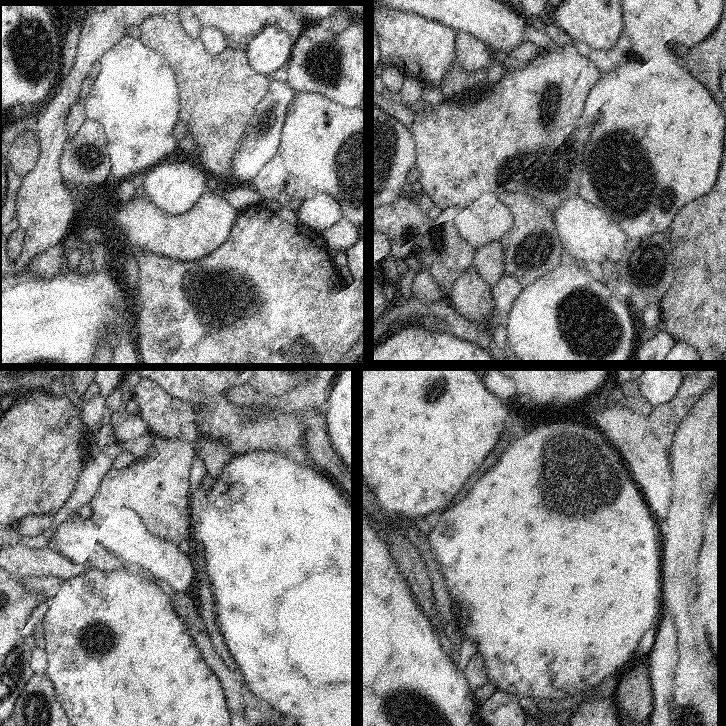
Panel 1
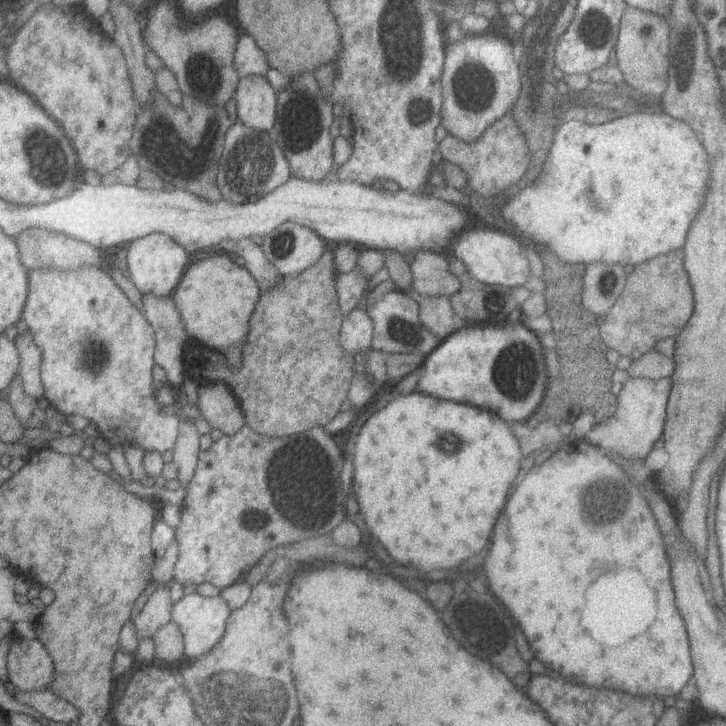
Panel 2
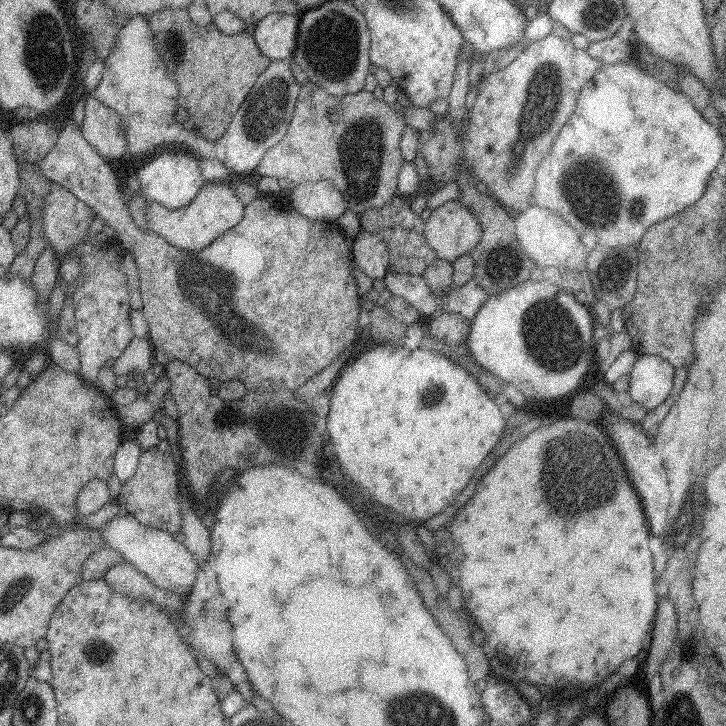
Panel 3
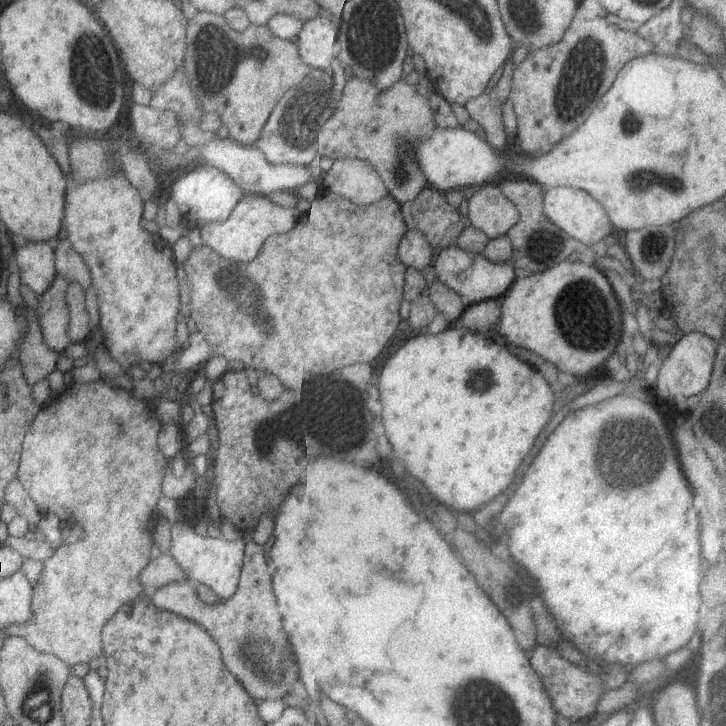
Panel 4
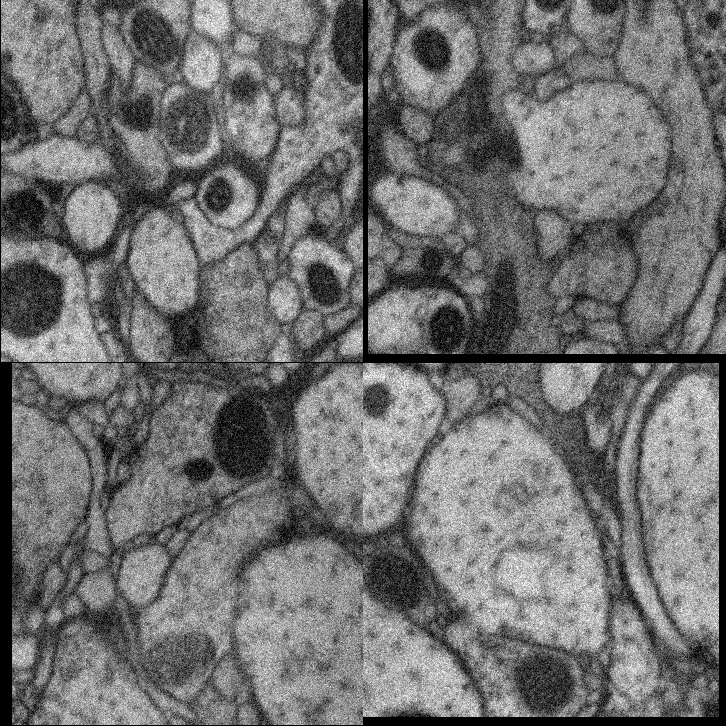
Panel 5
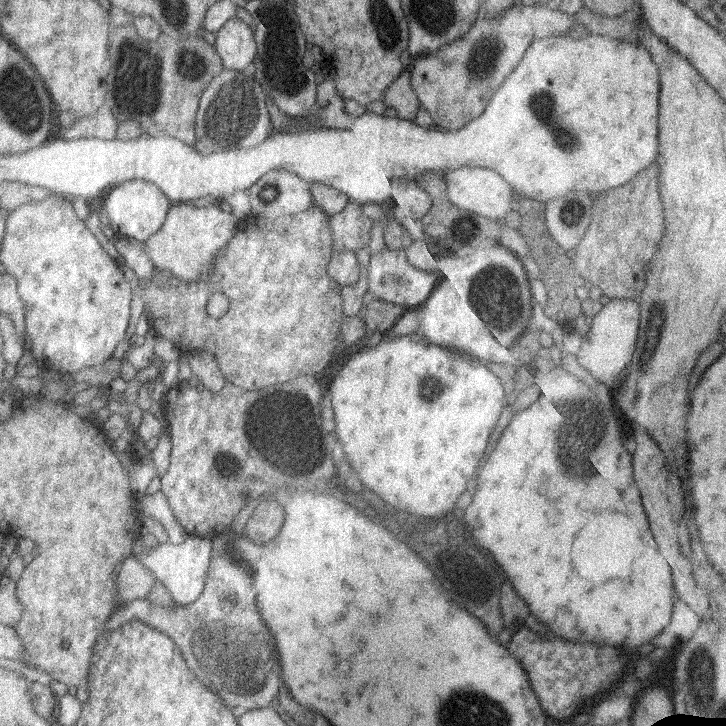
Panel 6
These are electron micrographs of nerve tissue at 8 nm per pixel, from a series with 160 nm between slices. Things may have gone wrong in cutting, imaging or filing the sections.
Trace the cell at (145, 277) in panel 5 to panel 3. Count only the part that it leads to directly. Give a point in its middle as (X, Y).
(203, 221)

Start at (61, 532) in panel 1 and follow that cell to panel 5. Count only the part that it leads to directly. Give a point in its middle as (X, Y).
(144, 568)

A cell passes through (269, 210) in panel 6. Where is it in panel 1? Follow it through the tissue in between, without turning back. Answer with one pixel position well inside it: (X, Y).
(318, 213)

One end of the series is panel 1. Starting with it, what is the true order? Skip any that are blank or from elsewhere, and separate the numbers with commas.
1, 3, 4, 6, 2, 5

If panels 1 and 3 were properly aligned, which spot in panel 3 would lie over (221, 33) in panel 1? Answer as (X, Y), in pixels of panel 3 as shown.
(230, 17)

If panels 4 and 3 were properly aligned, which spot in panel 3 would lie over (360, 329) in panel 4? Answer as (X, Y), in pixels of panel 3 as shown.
(311, 346)

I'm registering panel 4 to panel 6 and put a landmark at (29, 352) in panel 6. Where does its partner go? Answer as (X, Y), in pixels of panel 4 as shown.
(81, 336)

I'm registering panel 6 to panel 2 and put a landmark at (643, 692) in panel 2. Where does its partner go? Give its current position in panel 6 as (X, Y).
(628, 633)

